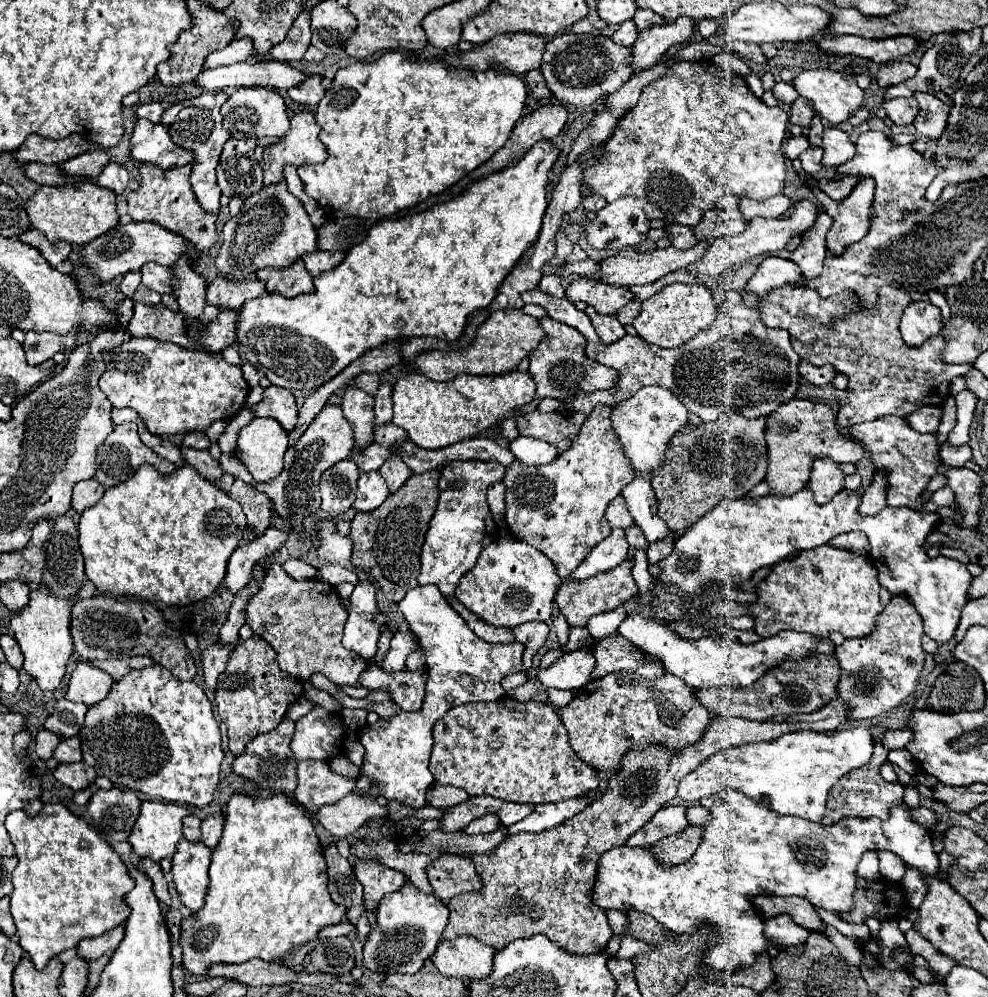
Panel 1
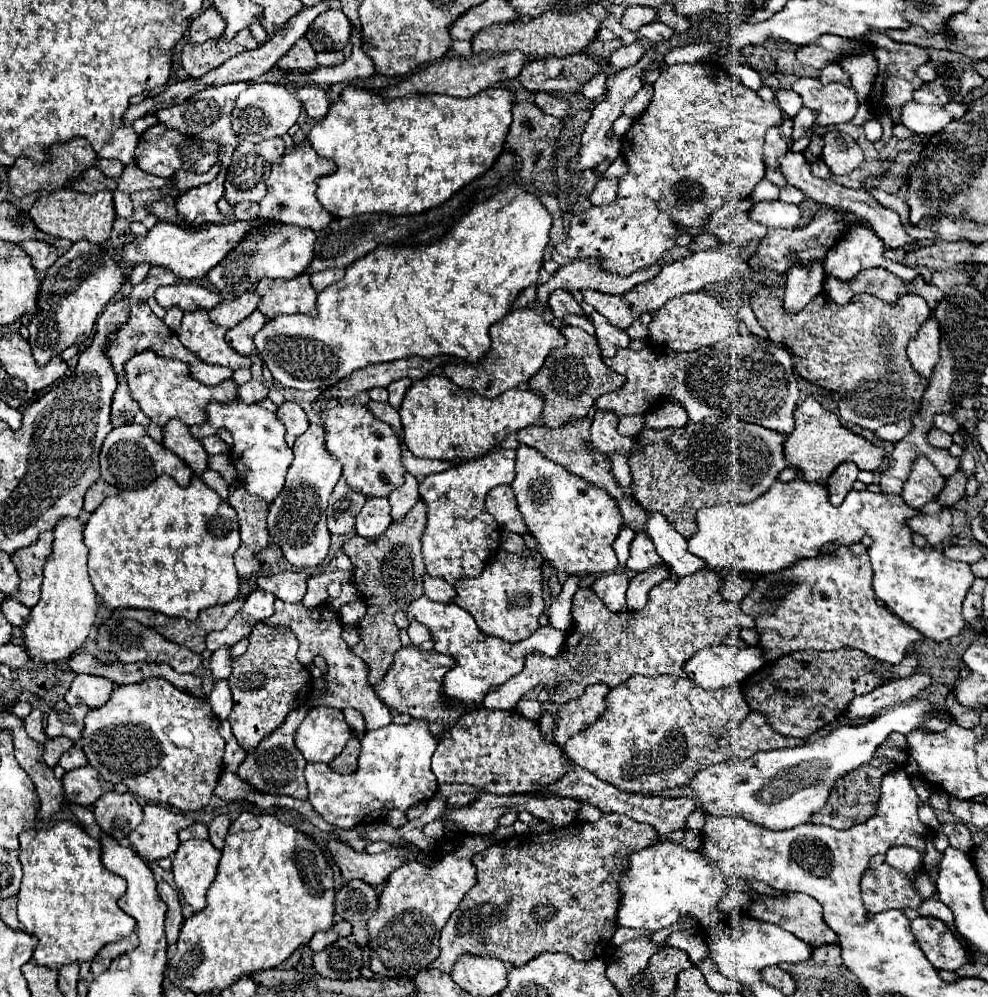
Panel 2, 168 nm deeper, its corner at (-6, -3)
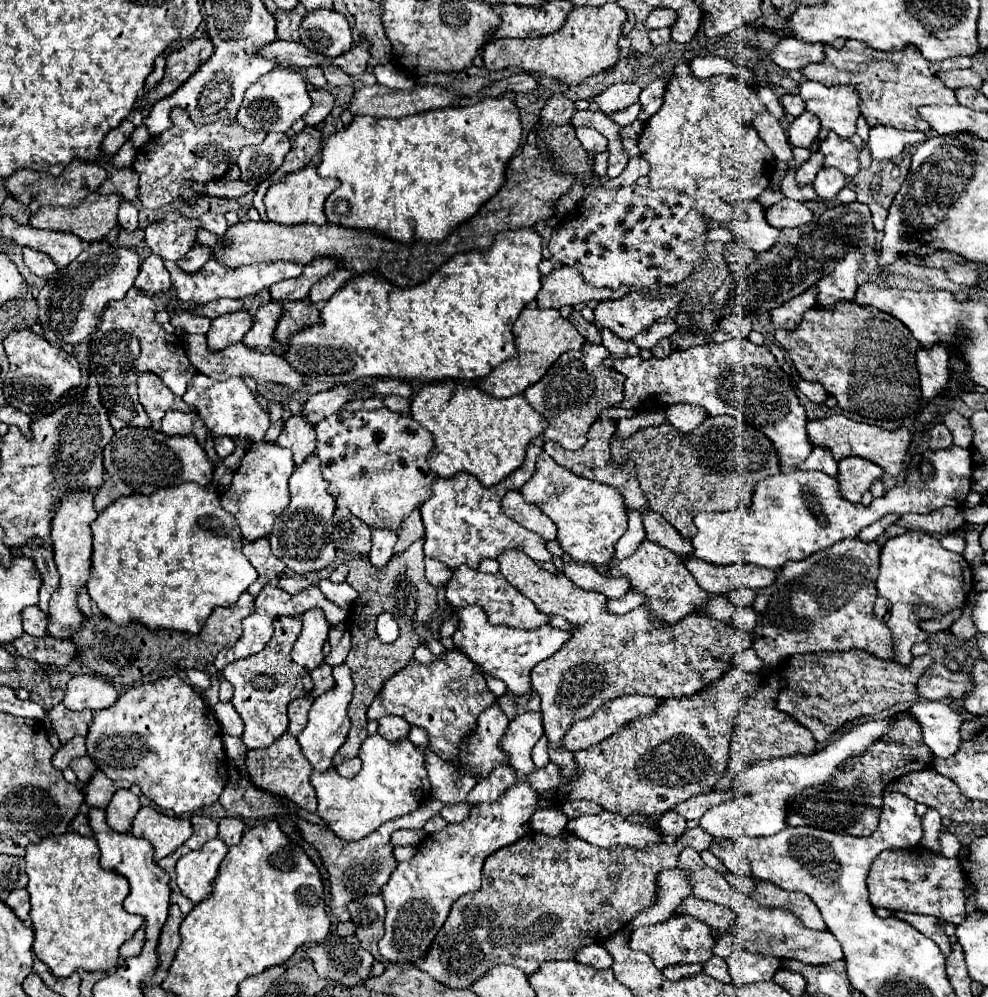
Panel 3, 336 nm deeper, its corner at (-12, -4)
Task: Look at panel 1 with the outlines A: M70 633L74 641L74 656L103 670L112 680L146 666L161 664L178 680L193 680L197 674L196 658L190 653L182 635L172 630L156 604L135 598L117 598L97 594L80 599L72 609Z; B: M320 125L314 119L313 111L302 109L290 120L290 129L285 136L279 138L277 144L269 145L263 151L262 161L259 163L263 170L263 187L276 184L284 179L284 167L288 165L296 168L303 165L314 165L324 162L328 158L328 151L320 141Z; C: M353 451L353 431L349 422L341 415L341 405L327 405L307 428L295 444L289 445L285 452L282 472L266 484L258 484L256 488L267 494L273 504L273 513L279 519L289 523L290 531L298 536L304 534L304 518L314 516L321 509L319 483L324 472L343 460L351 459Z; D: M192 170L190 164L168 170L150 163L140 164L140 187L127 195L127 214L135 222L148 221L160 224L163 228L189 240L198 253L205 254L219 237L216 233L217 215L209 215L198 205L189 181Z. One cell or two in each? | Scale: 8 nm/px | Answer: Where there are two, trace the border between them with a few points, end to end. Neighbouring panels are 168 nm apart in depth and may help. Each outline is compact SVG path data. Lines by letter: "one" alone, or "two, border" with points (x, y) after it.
A: two, border (88, 661), (96, 658), (148, 655), (157, 663)
B: one
C: one
D: one

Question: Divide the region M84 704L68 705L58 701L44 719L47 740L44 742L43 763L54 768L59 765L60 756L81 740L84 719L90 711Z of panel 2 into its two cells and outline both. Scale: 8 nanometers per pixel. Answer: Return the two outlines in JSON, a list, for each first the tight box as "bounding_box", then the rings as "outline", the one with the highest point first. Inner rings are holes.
[{"bounding_box":[44,700,90,742],"outline":[[[65,700],[58,701],[44,719],[47,738],[64,736],[72,742],[79,742],[84,732],[84,719],[90,710],[84,704],[68,705]]]},{"bounding_box":[43,736,75,768],"outline":[[[64,736],[54,737],[54,739],[47,738],[44,742],[43,763],[46,763],[51,768],[59,765],[60,756],[70,750],[70,747],[74,744],[75,742],[72,742]]]}]

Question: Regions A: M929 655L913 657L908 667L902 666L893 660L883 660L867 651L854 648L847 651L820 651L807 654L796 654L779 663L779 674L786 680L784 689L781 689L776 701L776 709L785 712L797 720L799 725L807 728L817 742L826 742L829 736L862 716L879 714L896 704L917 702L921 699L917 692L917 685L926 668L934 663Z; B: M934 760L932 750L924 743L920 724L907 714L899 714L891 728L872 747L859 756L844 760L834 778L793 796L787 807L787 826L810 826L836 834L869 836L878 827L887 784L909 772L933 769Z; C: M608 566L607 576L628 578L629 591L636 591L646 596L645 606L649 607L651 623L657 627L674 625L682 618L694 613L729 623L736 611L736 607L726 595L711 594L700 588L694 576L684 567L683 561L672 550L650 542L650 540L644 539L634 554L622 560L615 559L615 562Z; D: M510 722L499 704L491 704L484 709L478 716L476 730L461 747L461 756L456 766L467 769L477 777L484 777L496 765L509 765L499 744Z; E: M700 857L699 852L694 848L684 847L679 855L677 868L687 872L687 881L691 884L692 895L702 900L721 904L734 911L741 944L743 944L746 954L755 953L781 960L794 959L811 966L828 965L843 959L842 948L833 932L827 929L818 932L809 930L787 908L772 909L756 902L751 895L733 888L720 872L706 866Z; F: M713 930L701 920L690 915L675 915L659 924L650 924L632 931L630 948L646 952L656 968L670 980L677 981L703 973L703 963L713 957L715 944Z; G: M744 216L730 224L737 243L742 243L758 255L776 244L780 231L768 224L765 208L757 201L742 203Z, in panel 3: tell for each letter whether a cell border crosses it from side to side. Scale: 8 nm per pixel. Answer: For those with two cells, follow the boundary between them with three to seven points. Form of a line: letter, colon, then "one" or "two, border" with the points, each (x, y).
A: one
B: one
C: one
D: one
E: one
F: two, border (702, 963), (680, 962), (674, 965), (667, 965), (662, 970)
G: one

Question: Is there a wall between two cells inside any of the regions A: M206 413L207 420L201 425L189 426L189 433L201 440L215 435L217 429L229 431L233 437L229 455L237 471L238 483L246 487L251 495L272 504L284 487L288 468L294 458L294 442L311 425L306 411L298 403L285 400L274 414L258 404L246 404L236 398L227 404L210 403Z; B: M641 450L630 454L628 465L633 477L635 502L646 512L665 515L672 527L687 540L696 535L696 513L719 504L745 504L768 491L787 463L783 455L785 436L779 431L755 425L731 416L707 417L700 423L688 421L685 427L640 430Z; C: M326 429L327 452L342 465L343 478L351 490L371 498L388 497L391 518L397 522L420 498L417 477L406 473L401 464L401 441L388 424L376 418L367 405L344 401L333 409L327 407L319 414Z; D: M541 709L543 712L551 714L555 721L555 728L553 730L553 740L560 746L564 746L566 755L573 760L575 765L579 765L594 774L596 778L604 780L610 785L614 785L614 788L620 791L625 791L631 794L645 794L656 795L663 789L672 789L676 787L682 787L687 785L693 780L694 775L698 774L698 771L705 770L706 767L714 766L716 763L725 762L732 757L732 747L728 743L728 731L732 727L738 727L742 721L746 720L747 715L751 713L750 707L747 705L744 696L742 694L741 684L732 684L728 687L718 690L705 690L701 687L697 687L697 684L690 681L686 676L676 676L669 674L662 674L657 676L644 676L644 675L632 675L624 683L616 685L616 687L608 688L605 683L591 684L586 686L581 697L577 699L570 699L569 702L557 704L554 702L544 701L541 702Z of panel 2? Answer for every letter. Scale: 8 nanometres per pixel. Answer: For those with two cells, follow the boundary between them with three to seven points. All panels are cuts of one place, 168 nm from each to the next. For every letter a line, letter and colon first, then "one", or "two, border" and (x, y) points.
A: two, border (275, 413), (284, 428), (284, 439), (292, 448)
B: one
C: two, border (405, 472), (401, 484), (396, 486), (388, 494), (388, 497)
D: two, border (610, 688), (605, 695), (604, 710), (600, 716), (570, 737), (562, 745)

